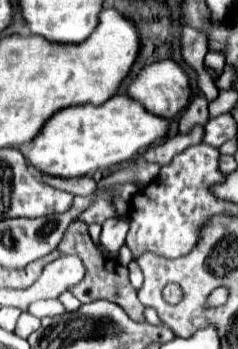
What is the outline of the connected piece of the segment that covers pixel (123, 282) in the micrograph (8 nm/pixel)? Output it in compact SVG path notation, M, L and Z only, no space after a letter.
M79 220L71 222L69 228L67 228L67 232L65 232L63 244L73 244L73 246L71 246L71 252L77 254L77 256L83 260L83 266L85 266L85 278L83 278L77 286L73 286L73 290L71 290L71 294L73 294L81 304L95 302L95 300L109 300L109 302L113 302L113 304L119 304L133 320L137 320L137 322L143 322L143 320L145 320L145 318L143 318L143 304L139 302L135 288L133 288L133 292L131 292L131 282L129 282L127 268L123 268L123 272L121 272L119 266L117 266L117 262L113 262L113 260L103 260L103 258L101 258L99 250L95 248L95 244L93 244L93 240L91 240L91 236L89 236L89 232L87 232L87 224L85 224L85 222L79 222Z

